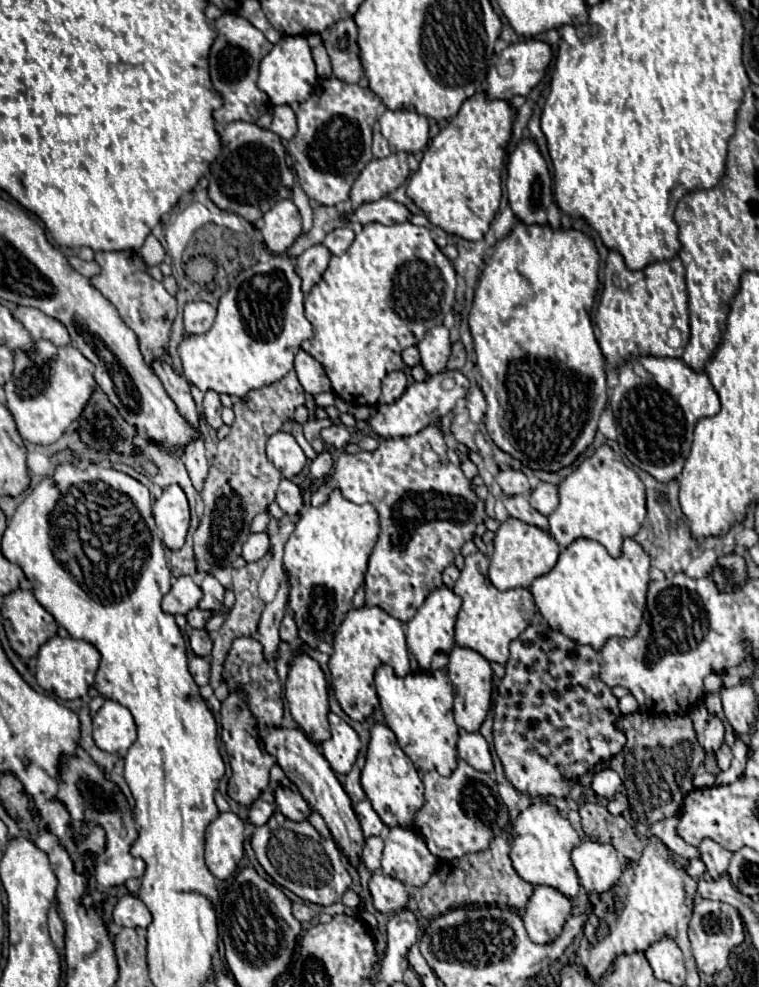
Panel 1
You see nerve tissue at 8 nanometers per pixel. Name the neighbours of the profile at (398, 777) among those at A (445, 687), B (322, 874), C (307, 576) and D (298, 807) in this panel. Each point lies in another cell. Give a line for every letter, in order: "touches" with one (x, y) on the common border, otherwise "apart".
A: touches (402, 749)
B: apart
C: apart
D: apart

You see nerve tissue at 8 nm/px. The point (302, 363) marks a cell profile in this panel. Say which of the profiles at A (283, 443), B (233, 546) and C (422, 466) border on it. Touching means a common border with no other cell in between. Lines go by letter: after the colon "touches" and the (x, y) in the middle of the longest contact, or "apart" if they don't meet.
A: apart
B: touches (299, 381)
C: apart

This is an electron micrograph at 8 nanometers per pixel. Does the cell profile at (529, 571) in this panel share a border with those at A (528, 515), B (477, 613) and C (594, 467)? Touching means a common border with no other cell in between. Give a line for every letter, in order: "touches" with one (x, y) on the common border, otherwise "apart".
A: touches (530, 524)
B: touches (495, 586)
C: touches (555, 540)

